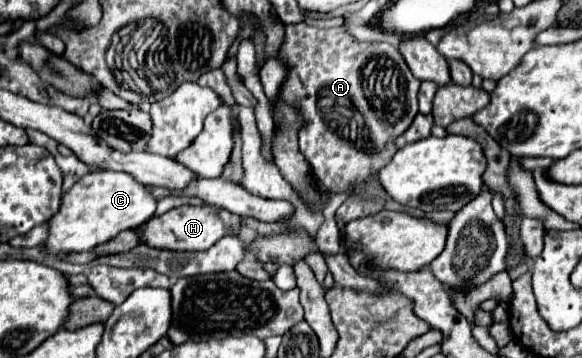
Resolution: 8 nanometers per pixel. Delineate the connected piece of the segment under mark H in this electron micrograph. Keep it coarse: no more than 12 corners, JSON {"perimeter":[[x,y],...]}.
{"perimeter":[[183,205],[135,233],[155,249],[203,251],[241,217]]}

